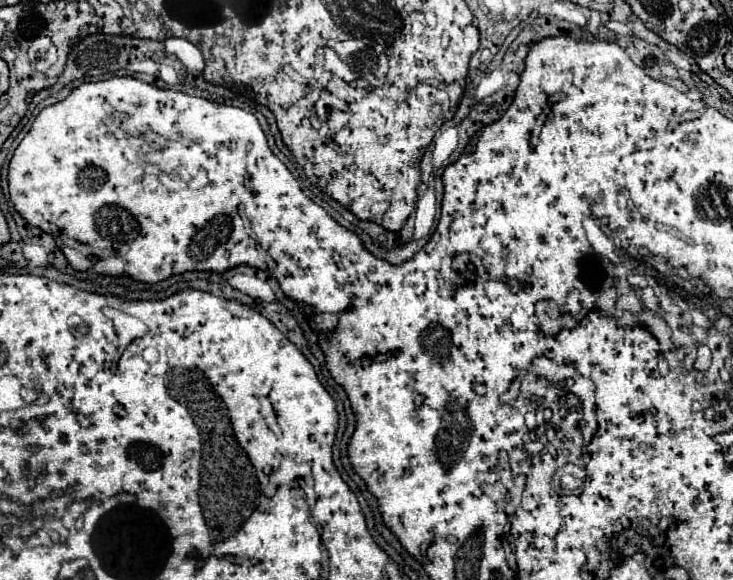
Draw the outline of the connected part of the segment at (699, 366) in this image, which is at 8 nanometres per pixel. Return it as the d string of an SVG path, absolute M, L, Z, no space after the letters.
M699 346L697 350L697 360L695 360L695 370L707 372L711 366L711 351L707 346Z

